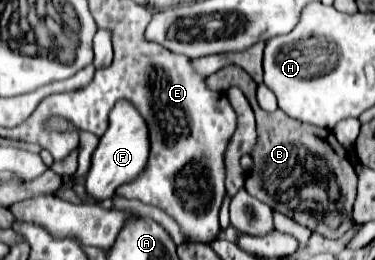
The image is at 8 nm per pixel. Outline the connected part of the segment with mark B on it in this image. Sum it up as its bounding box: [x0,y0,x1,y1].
[207,66,357,238]

